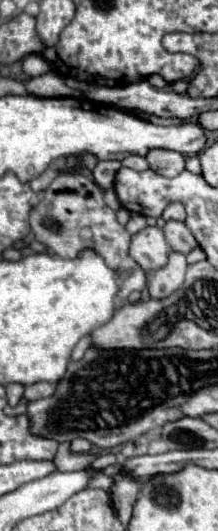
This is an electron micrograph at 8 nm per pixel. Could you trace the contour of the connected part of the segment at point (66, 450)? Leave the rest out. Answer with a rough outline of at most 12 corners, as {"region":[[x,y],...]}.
{"region":[[61,443],[55,455],[59,471],[79,471],[99,455],[73,453],[69,443]]}

